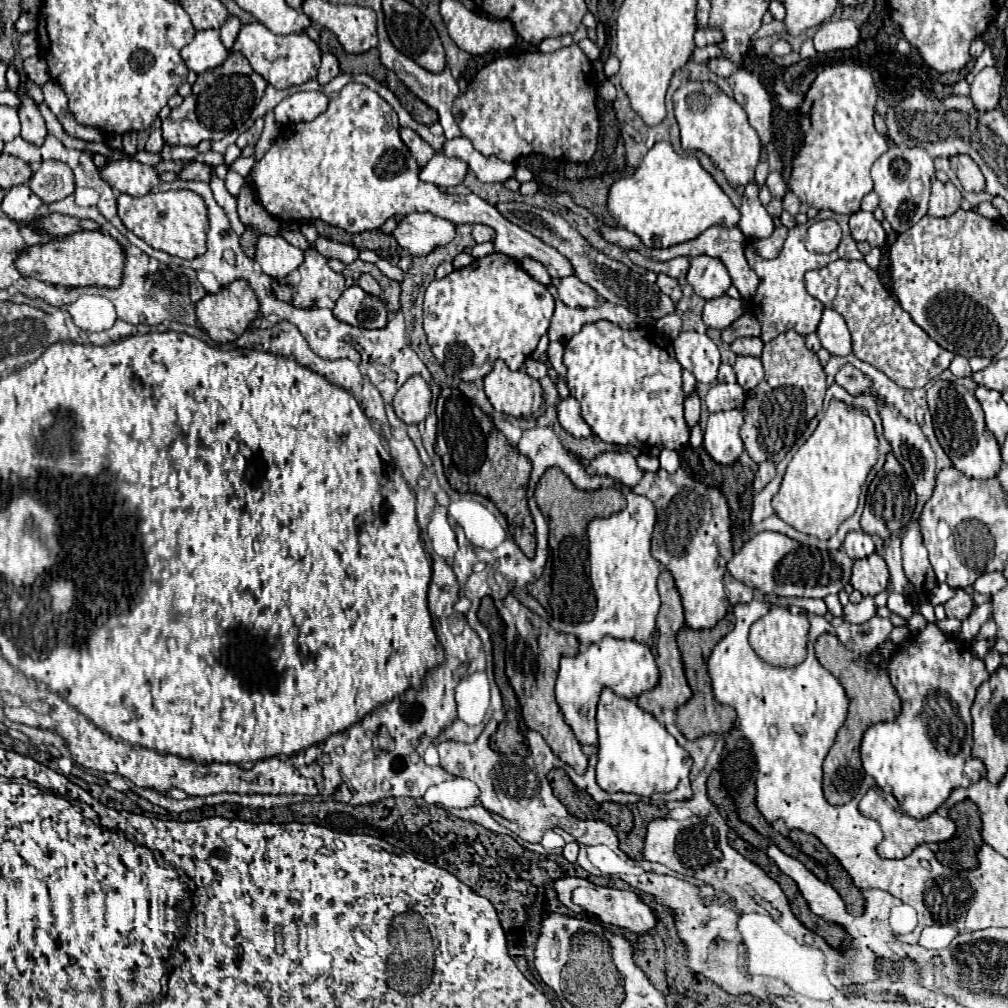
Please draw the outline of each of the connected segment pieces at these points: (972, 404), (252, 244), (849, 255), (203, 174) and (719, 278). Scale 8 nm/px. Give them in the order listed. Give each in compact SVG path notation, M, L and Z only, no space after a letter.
M942 380L934 382L932 392L938 394L936 414L934 414L936 438L940 440L940 446L944 448L952 464L968 478L994 478L1002 464L1000 446L984 424L984 412L978 400L974 398L974 392L966 390L960 384L942 382Z
M246 226L244 234L240 236L240 246L244 248L244 254L246 254L248 258L254 258L254 254L256 254L258 236L260 236L260 234L256 232L256 228L254 228L254 226Z
M820 210L816 218L832 218L832 220L838 220L838 224L842 226L842 242L838 246L836 252L832 254L816 254L816 252L808 252L806 246L804 246L804 238L806 238L806 224L796 224L790 232L788 232L788 238L784 242L784 248L780 252L778 258L774 260L766 260L762 258L754 248L752 244L746 246L746 260L748 264L752 266L752 270L758 274L760 278L760 284L758 284L758 290L756 294L752 296L752 314L760 320L762 324L762 340L764 342L770 342L772 338L776 338L780 332L786 332L786 330L796 330L798 334L806 336L810 332L814 332L818 328L818 322L820 322L820 316L822 316L822 310L824 310L824 304L820 300L816 300L814 296L810 296L804 288L804 274L806 270L812 270L812 268L822 268L824 264L832 262L832 260L838 260L838 258L846 258L846 260L862 260L864 256L858 252L856 248L856 242L854 238L850 236L850 228L848 228L848 218L846 214L836 214L832 210Z
M190 162L186 164L178 176L182 180L202 180L202 182L210 182L210 166L202 164L202 162Z
M706 254L690 258L686 280L694 288L694 292L704 300L718 298L732 286L732 280L724 262Z

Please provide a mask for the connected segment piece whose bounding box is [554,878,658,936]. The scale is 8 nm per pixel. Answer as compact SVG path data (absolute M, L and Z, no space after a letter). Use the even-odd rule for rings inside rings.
M560 878L554 882L554 890L558 894L558 900L568 906L574 912L588 912L600 918L600 922L614 924L620 928L626 928L638 936L648 934L652 928L656 928L658 918L650 906L646 906L634 892L630 890L616 890L616 888L604 888L596 886L582 878Z

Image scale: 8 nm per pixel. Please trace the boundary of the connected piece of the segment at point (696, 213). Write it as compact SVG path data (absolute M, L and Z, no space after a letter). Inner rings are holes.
M656 142L632 176L612 184L608 210L618 226L636 234L648 248L670 248L696 238L716 222L730 228L740 220L740 210L700 162L694 156L678 156L668 142Z

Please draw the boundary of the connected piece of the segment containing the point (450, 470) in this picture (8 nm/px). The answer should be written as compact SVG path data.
M442 388L436 404L438 434L434 450L440 454L446 478L458 492L478 492L490 498L508 520L508 530L520 550L534 558L536 536L532 514L526 504L526 486L530 476L530 460L522 456L506 436L492 424L492 420L474 406L458 388Z

